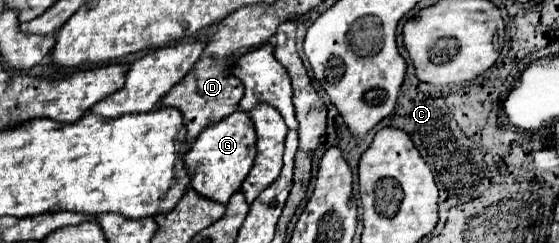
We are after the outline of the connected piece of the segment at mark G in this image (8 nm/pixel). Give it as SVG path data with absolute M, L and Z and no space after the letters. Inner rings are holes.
M236 111L224 117L220 123L206 127L192 143L192 149L186 153L184 161L186 161L186 167L192 171L192 189L206 199L226 205L228 199L236 191L240 191L246 175L254 165L254 157L256 157L254 125L248 113Z

